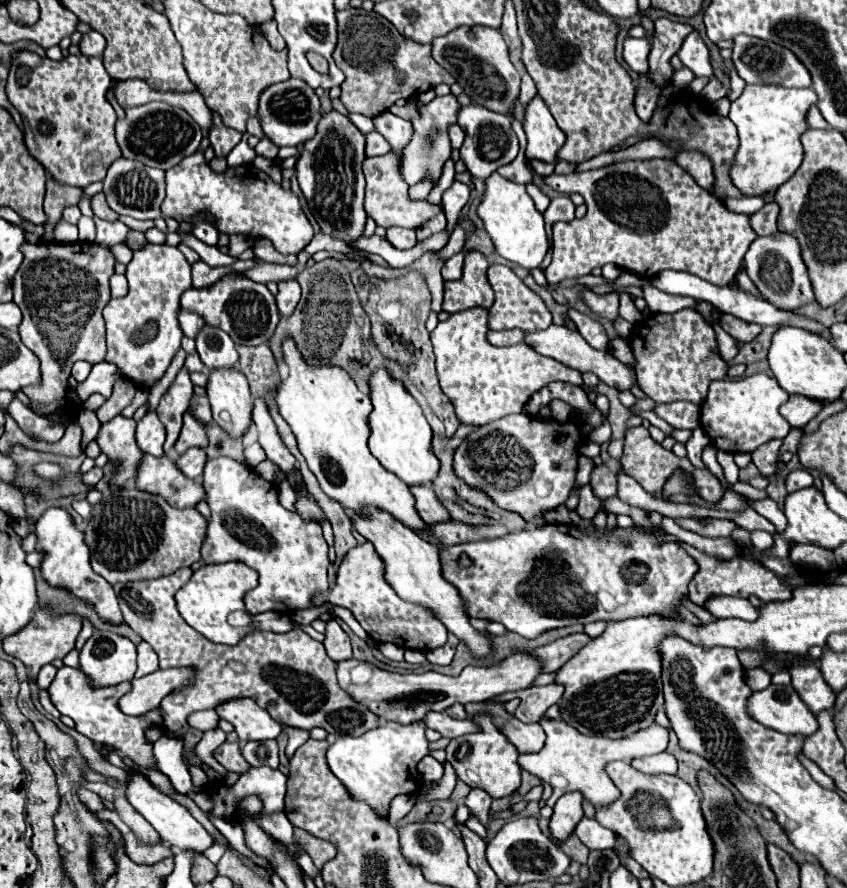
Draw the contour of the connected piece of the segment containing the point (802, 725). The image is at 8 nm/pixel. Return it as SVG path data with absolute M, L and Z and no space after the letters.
M771 684L765 690L751 692L747 698L747 712L759 724L783 734L811 736L817 730L815 714L799 700L791 686Z

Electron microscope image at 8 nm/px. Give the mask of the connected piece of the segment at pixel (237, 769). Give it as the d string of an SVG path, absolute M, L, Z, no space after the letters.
M223 742L215 754L219 764L223 764L229 772L235 772L235 774L245 774L251 766L247 764L247 760L241 756L241 750L237 744L229 744L229 742Z

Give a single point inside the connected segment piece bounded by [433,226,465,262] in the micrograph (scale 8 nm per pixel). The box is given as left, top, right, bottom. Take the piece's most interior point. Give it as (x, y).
(457, 241)

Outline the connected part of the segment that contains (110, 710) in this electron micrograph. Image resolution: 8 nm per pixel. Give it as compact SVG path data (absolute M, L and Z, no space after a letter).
M63 666L63 668L59 668L55 680L49 686L49 696L51 696L51 702L55 704L55 708L61 714L73 718L75 728L81 734L85 734L89 740L93 740L99 746L109 746L109 748L117 750L121 756L131 758L141 768L157 770L157 760L153 756L153 742L147 740L147 730L151 730L153 726L159 726L165 730L163 710L155 708L155 710L147 712L145 716L123 714L119 710L119 700L129 690L131 690L131 682L121 682L121 684L113 684L113 686L95 686L91 682L91 678L85 676L81 670Z

